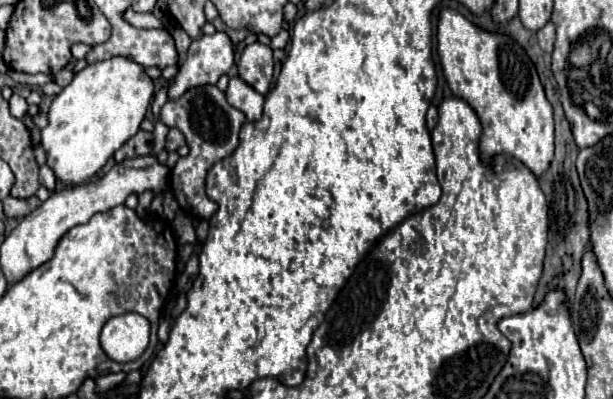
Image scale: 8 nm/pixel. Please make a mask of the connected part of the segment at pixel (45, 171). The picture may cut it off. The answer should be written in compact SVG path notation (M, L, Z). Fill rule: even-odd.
M48 164L40 166L40 184L50 188L50 190L54 190L54 186L56 186L56 176Z

